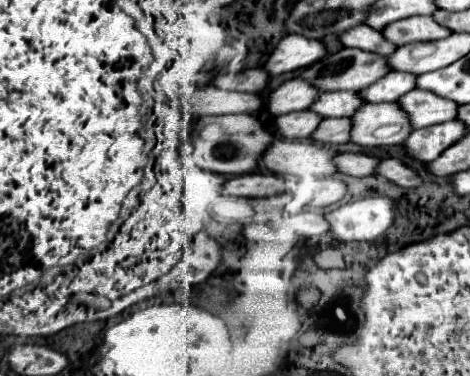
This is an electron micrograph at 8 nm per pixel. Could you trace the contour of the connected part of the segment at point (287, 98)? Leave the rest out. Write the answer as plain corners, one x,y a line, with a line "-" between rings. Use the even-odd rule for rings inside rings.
291,79
269,93
265,109
275,117
285,115
285,113
293,113
293,111
305,111
317,99
319,93
321,93
319,89
305,85
305,81

